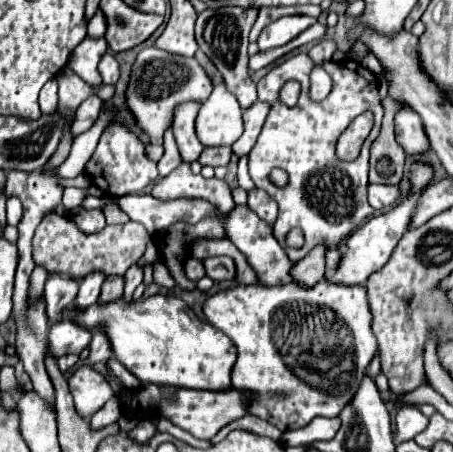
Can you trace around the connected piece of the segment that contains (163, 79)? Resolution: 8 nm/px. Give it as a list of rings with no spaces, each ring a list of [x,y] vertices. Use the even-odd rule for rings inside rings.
[[[150,46],[150,48],[142,48],[136,56],[136,62],[132,64],[130,82],[126,88],[126,108],[132,112],[136,126],[148,136],[150,144],[162,144],[164,132],[172,126],[176,106],[184,102],[202,104],[210,96],[212,88],[214,84],[210,76],[194,56],[184,58],[160,50],[156,46]]]

